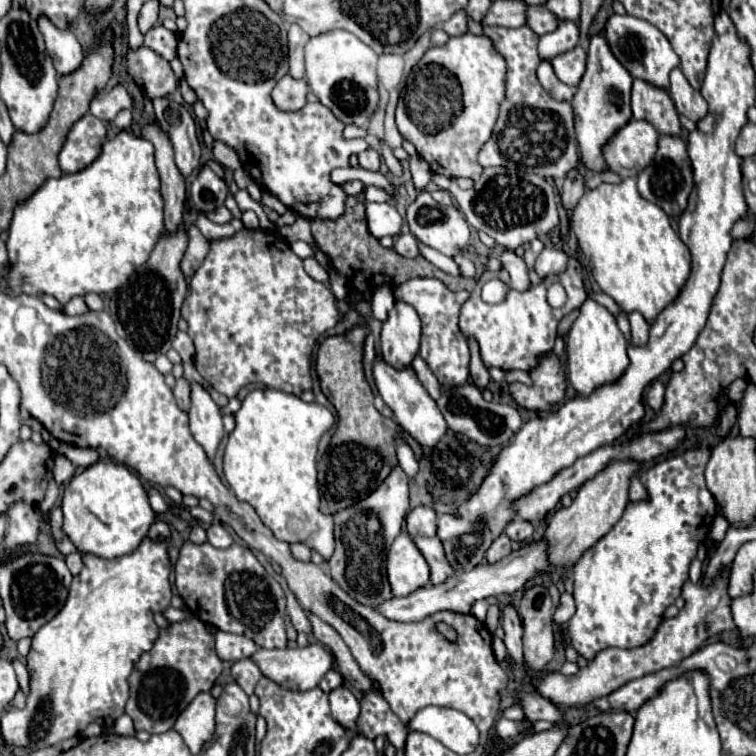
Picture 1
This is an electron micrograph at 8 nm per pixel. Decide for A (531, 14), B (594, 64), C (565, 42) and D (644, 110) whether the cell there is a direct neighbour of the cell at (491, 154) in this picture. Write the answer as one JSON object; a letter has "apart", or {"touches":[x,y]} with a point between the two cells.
{"A":{"touches":[532,30]},"B":{"touches":[575,132]},"C":{"touches":[537,49]},"D":"apart"}

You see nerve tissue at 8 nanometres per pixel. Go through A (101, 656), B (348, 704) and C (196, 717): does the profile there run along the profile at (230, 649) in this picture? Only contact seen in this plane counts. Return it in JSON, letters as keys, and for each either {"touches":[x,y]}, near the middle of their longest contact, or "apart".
{"A":"apart","B":"apart","C":"apart"}

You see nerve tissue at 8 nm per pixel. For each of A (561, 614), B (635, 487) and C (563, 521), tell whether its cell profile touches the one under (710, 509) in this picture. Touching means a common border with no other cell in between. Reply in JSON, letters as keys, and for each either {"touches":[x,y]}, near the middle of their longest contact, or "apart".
{"A":{"touches":[574,611]},"B":{"touches":[642,486]},"C":{"touches":[601,536]}}

